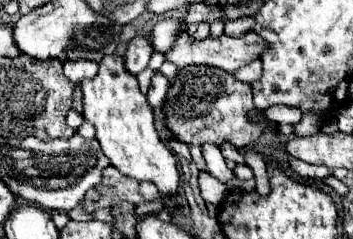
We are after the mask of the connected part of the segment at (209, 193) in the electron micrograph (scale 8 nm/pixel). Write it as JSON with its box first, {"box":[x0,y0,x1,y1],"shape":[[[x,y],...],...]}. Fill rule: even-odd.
{"box":[198,170,228,204],"shape":[[[204,170],[198,176],[198,186],[200,186],[200,194],[202,194],[204,202],[210,202],[210,204],[220,204],[228,192],[226,184],[222,184],[210,172],[204,172]]]}

